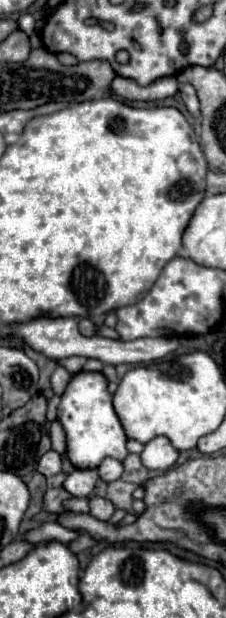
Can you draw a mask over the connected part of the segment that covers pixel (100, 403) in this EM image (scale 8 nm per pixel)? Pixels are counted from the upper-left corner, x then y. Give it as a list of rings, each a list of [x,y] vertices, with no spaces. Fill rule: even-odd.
[[[80,371],[72,377],[66,391],[62,393],[62,401],[58,405],[58,421],[62,423],[68,437],[66,455],[70,463],[78,469],[94,469],[108,455],[120,461],[128,455],[126,435],[112,407],[112,395],[108,393],[106,385],[108,381],[102,373]]]

